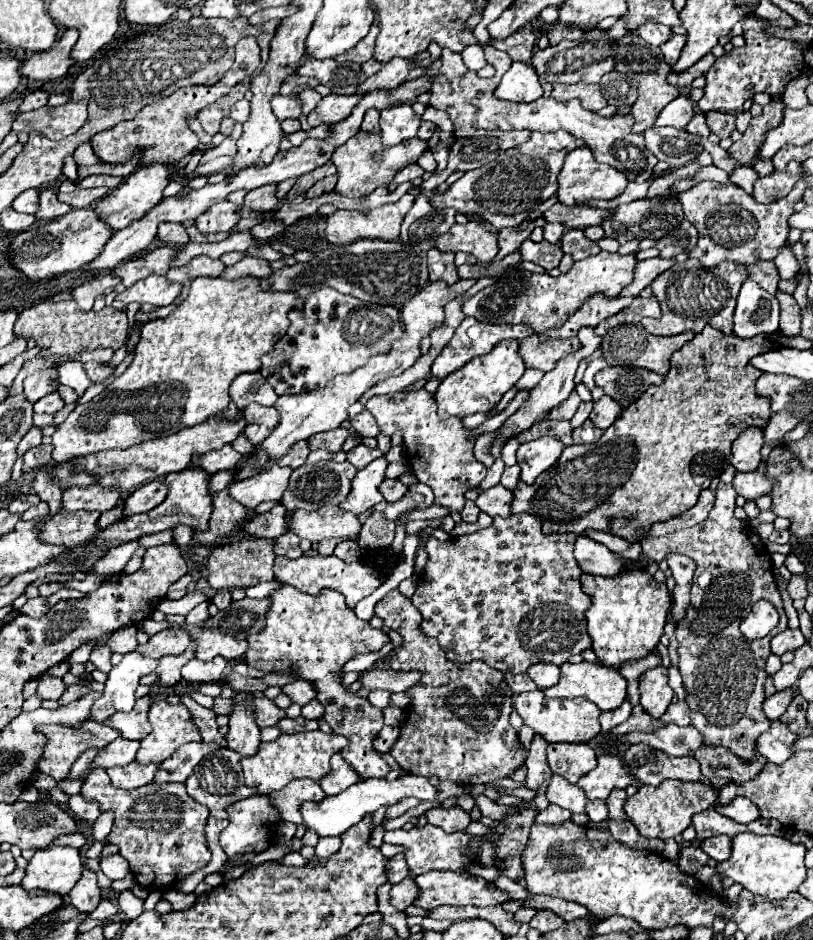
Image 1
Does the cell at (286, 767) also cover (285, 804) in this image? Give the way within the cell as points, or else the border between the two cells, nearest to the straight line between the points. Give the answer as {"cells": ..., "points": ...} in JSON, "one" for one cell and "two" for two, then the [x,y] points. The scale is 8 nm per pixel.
{"cells":"two","points":[[267,796],[270,792],[281,790],[286,784],[289,784],[296,778],[309,778],[318,781]]}

